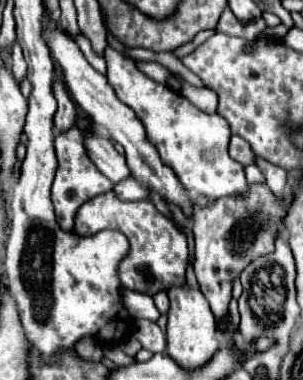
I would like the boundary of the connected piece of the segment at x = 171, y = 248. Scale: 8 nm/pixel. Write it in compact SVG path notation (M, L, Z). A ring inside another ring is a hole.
M114 191L102 193L86 201L76 213L76 235L94 235L102 229L120 229L130 241L130 251L118 265L118 275L124 287L156 295L170 287L182 287L186 283L188 265L188 241L168 217L164 217L152 201L122 201Z

